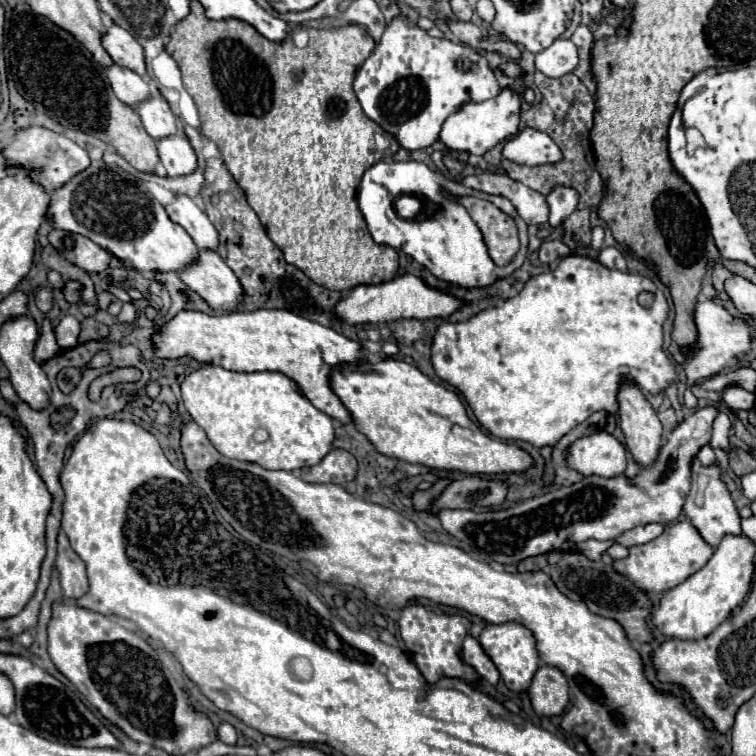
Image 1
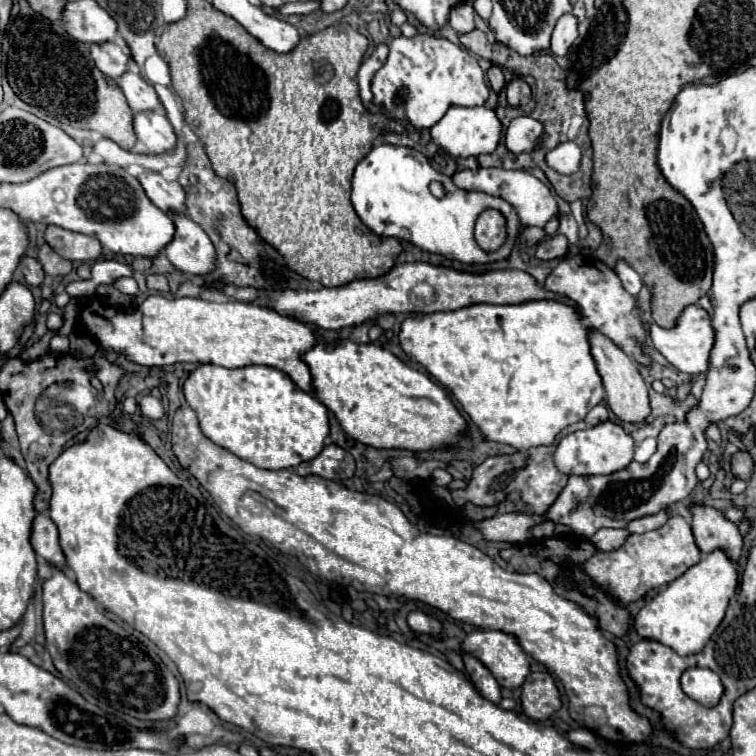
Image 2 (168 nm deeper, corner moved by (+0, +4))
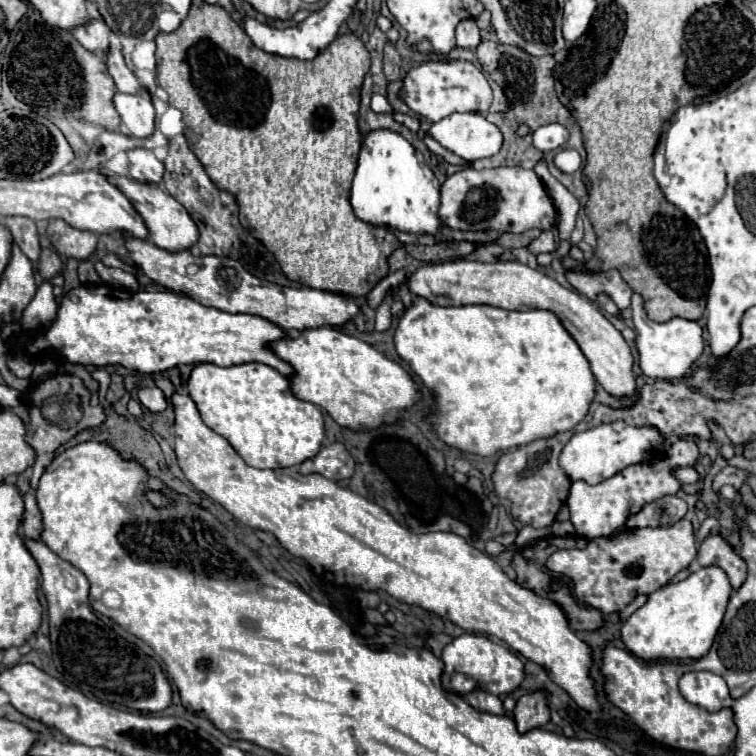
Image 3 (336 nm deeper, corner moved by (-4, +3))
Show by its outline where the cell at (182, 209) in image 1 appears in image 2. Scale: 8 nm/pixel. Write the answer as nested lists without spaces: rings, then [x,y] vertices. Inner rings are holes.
[[[143,174],[143,176],[139,176],[139,182],[145,188],[149,200],[157,208],[161,208],[167,214],[171,214],[171,212],[187,214],[187,206],[185,206],[187,196],[179,182],[165,182],[161,178],[161,174]]]

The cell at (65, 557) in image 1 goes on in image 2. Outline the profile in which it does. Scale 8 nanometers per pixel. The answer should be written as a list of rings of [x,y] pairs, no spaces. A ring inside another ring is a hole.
[[[43,514],[35,516],[31,542],[33,542],[33,548],[39,556],[43,556],[55,568],[67,570],[67,562],[65,562],[65,556],[63,556],[63,550],[59,544],[59,532],[49,516],[43,516]]]

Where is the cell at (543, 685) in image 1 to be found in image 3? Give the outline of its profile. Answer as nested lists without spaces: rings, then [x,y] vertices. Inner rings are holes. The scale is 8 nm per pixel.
[[[543,691],[533,693],[533,695],[523,695],[513,709],[513,719],[515,719],[519,733],[527,733],[529,729],[547,725],[549,723],[549,707],[545,703]]]

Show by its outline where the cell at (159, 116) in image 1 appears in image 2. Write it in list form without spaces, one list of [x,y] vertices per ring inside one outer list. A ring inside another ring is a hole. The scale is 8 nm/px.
[[[127,72],[123,78],[119,78],[119,86],[133,112],[153,112],[161,108],[155,88],[147,84],[141,74]]]

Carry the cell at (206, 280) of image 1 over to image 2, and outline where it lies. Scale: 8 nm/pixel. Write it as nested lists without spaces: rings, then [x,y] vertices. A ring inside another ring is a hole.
[[[177,214],[175,236],[165,246],[165,256],[175,266],[175,270],[191,276],[207,276],[215,270],[215,248],[209,236],[191,218]]]

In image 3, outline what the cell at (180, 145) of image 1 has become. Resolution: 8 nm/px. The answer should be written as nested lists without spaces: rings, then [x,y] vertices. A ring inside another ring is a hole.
[[[115,91],[113,105],[121,115],[120,130],[132,137],[149,137],[153,133],[153,105],[147,95],[127,95]]]

